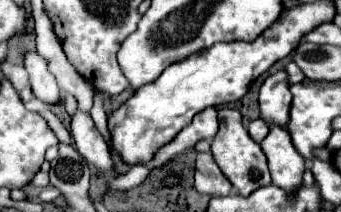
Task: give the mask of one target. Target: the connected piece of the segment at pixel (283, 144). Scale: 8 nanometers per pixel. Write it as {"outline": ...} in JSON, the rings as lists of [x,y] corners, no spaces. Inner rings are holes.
{"outline":[[[271,124],[269,134],[261,142],[261,148],[269,160],[273,184],[285,190],[287,194],[297,192],[299,184],[303,184],[305,158],[299,156],[299,152],[295,152],[287,130]]]}

